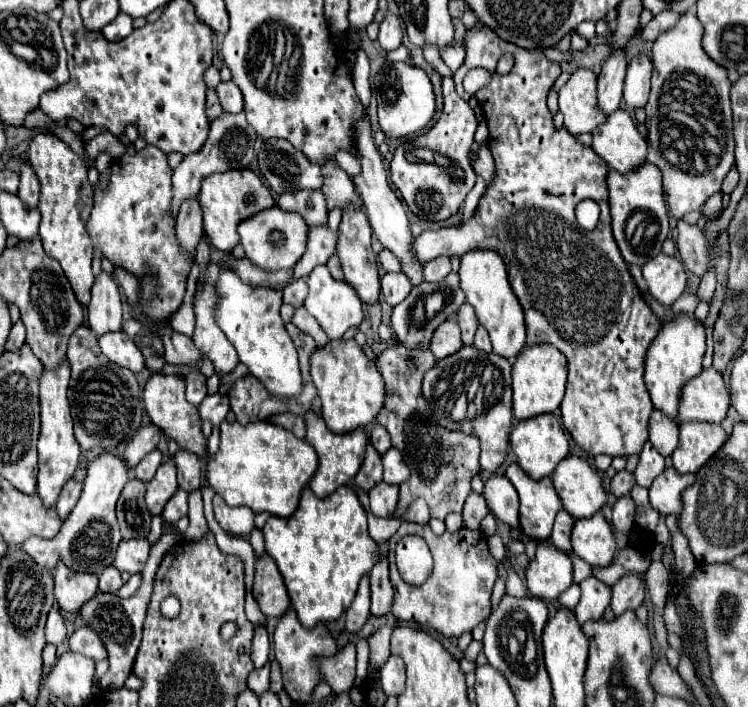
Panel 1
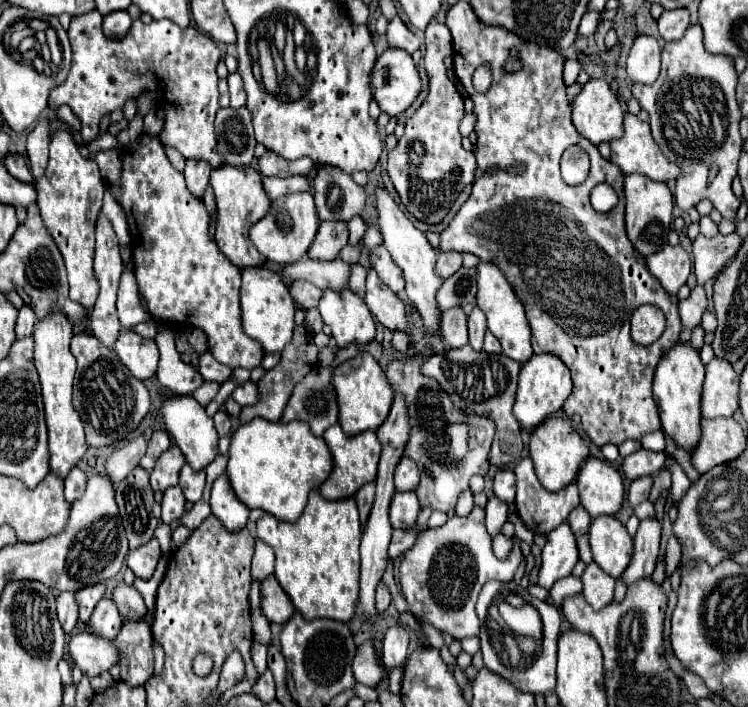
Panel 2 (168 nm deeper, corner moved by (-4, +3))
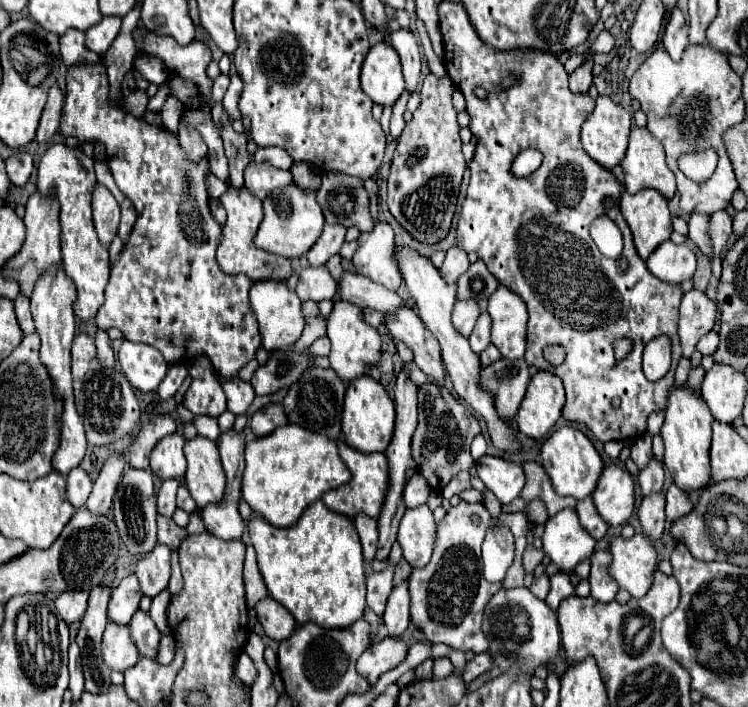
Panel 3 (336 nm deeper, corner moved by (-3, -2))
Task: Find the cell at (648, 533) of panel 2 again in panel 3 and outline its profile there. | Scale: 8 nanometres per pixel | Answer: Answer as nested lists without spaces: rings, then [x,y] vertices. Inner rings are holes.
[[[657,491],[651,495],[645,495],[639,507],[639,521],[643,527],[643,533],[649,539],[659,539],[665,527],[665,493]]]

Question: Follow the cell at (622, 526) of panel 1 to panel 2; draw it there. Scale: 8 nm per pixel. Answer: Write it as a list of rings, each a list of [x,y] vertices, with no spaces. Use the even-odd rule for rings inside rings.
[[[652,476],[638,478],[638,480],[634,480],[630,484],[630,488],[628,488],[628,504],[630,504],[630,508],[636,508],[638,504],[642,504],[648,498],[650,486],[652,486]]]

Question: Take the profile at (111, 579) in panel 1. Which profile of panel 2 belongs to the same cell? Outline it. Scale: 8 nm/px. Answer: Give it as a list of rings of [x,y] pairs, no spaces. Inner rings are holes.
[[[118,582],[112,588],[112,600],[116,602],[118,612],[124,618],[140,618],[146,614],[146,606],[144,606],[144,600],[140,598],[138,590],[126,582]]]

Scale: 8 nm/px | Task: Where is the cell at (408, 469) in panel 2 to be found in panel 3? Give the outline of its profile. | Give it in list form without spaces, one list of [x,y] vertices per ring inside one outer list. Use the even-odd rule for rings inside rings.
[[[417,473],[417,475],[413,475],[413,477],[407,481],[407,487],[405,487],[405,491],[403,491],[405,505],[411,507],[411,509],[413,509],[413,507],[419,507],[419,505],[423,505],[423,503],[427,501],[429,493],[431,493],[431,489],[429,489],[427,481]]]

